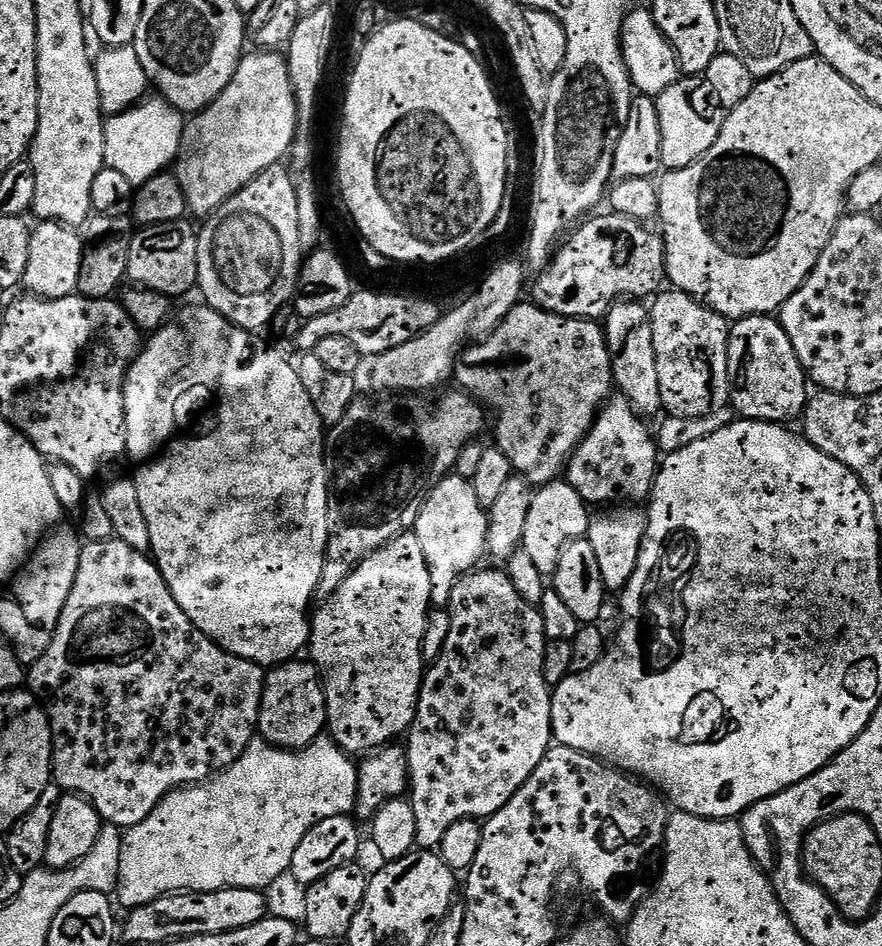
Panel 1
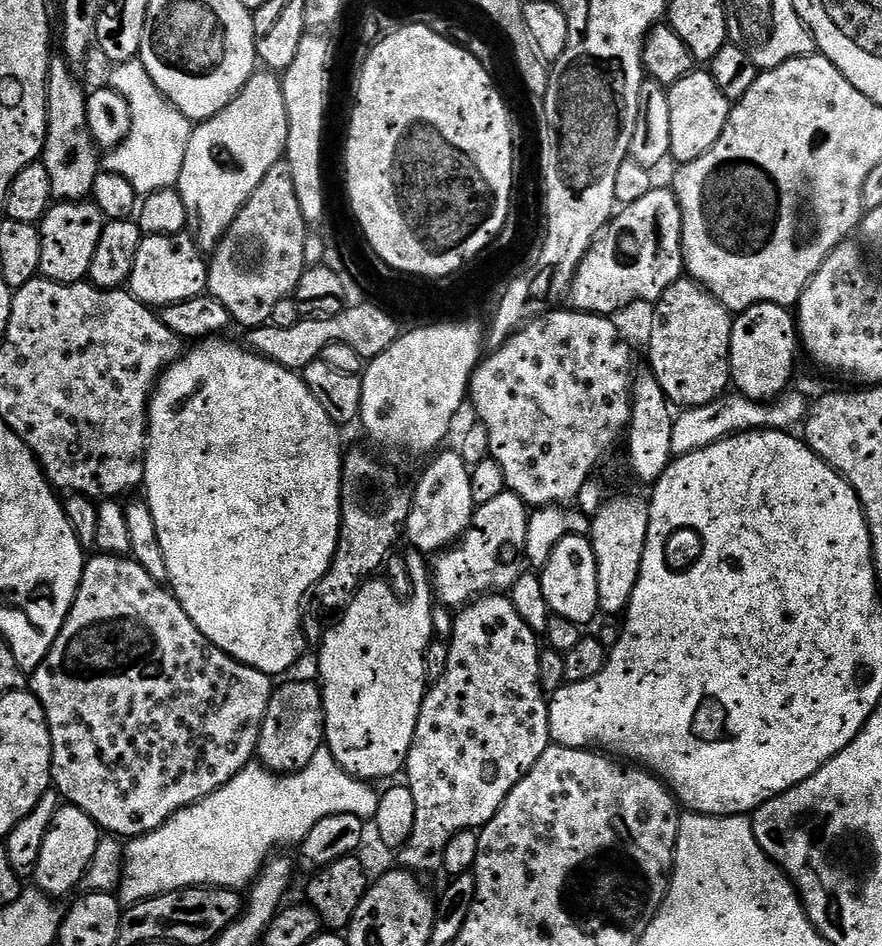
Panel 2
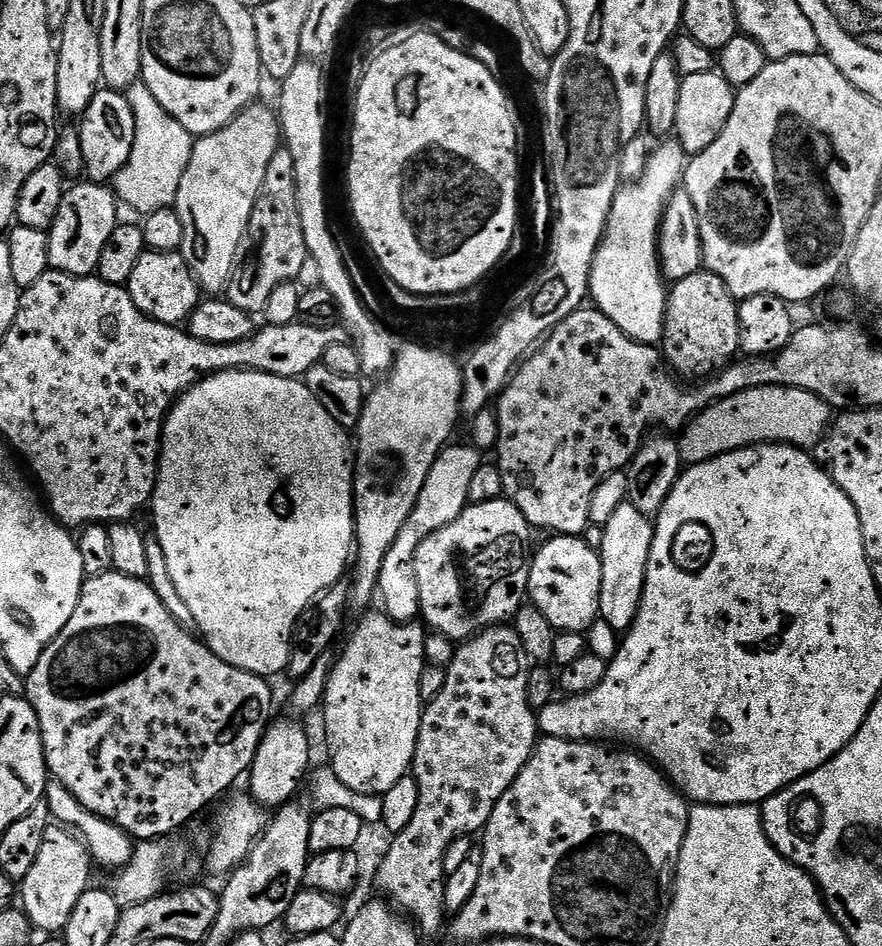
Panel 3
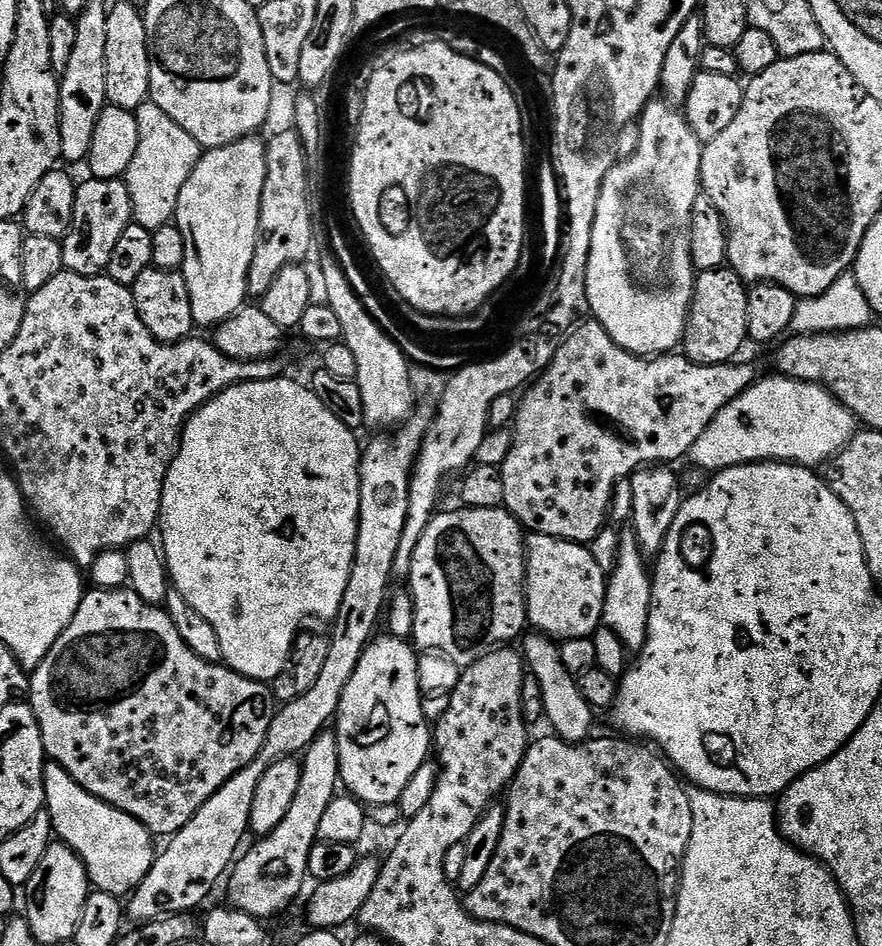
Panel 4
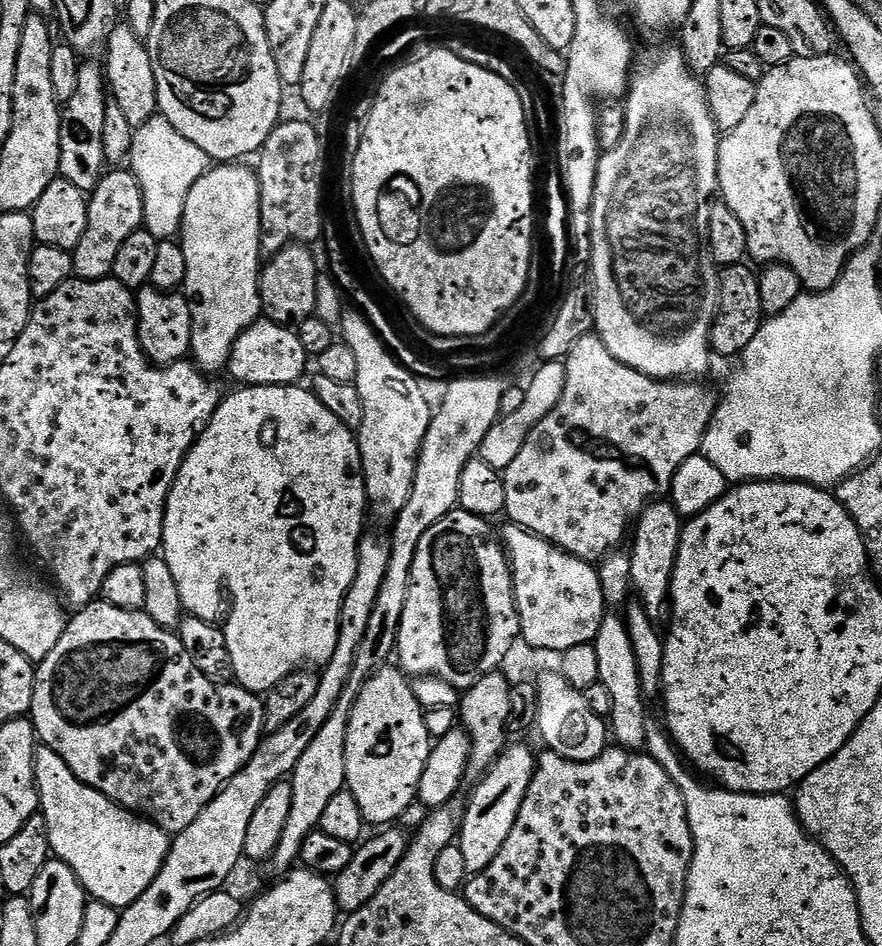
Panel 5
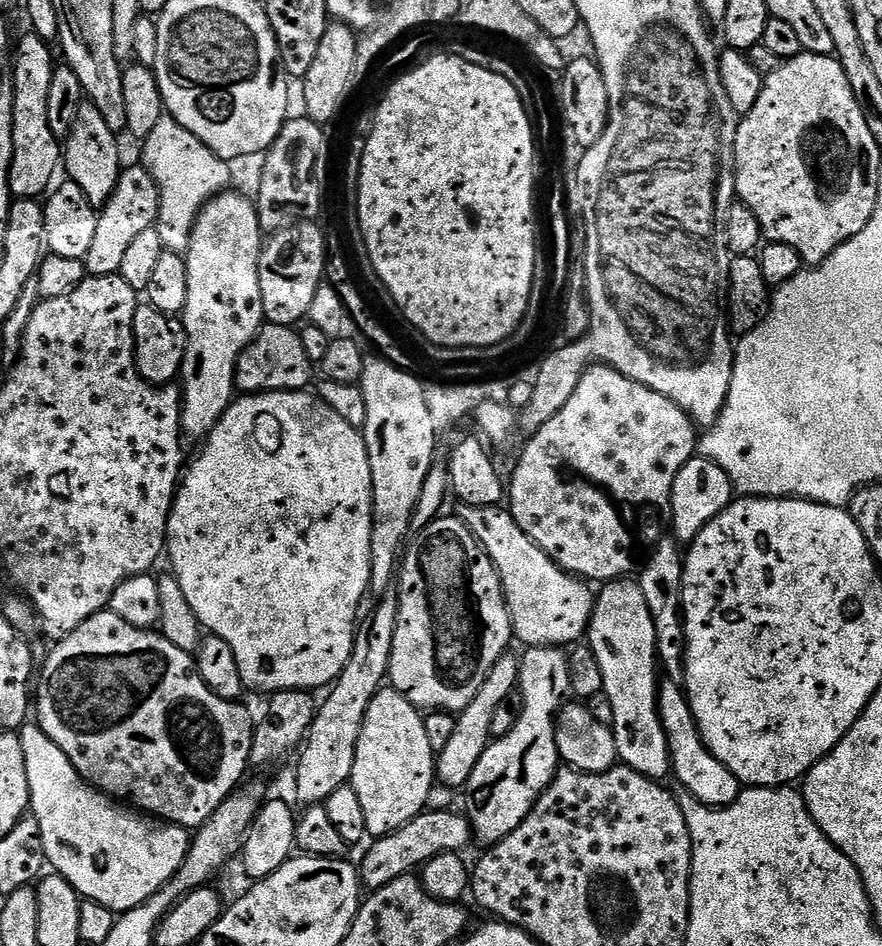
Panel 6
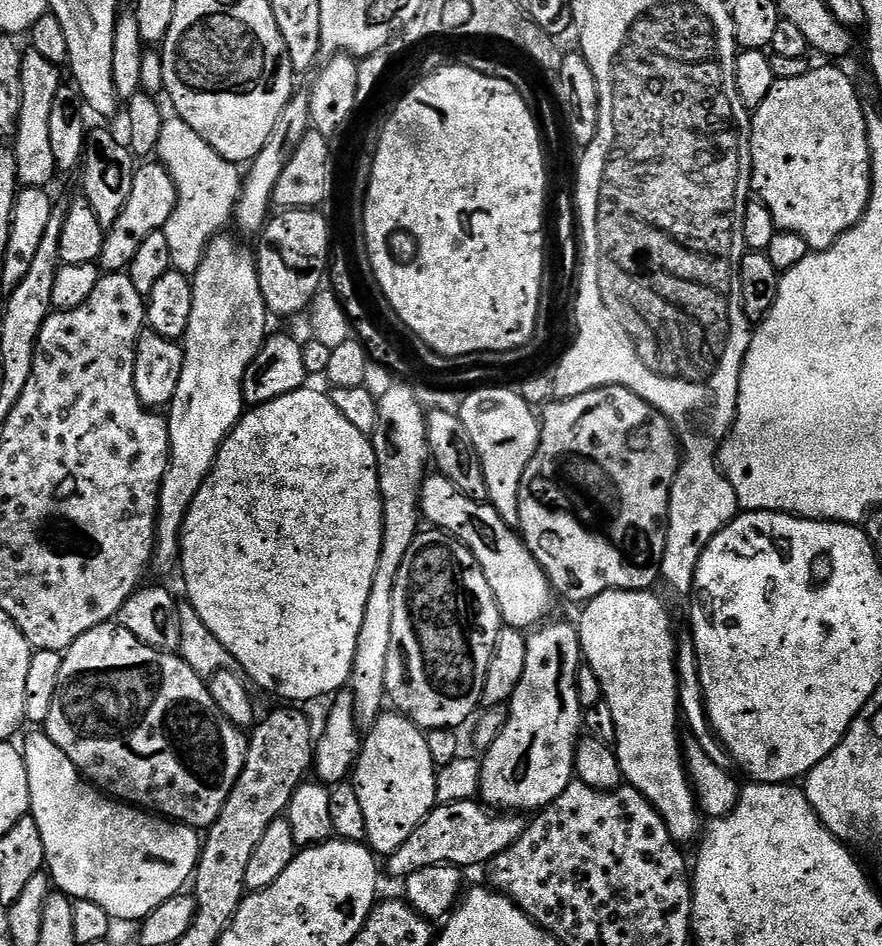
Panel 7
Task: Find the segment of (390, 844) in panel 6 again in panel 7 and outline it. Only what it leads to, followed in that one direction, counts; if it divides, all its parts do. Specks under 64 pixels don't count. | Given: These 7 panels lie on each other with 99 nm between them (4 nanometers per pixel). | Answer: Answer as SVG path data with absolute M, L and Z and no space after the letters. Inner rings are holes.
M476 800L437 804L431 814L420 823L418 830L414 830L414 834L410 834L410 838L406 838L406 842L402 842L402 846L397 852L387 857L388 872L392 876L406 878L410 874L414 874L414 870L426 870L426 866L438 866L439 864L455 864L461 870L469 870L468 868L474 867L475 864L484 866L498 854L502 854L502 850L506 850L514 842L518 842L525 827L526 820L523 815L497 814Z

